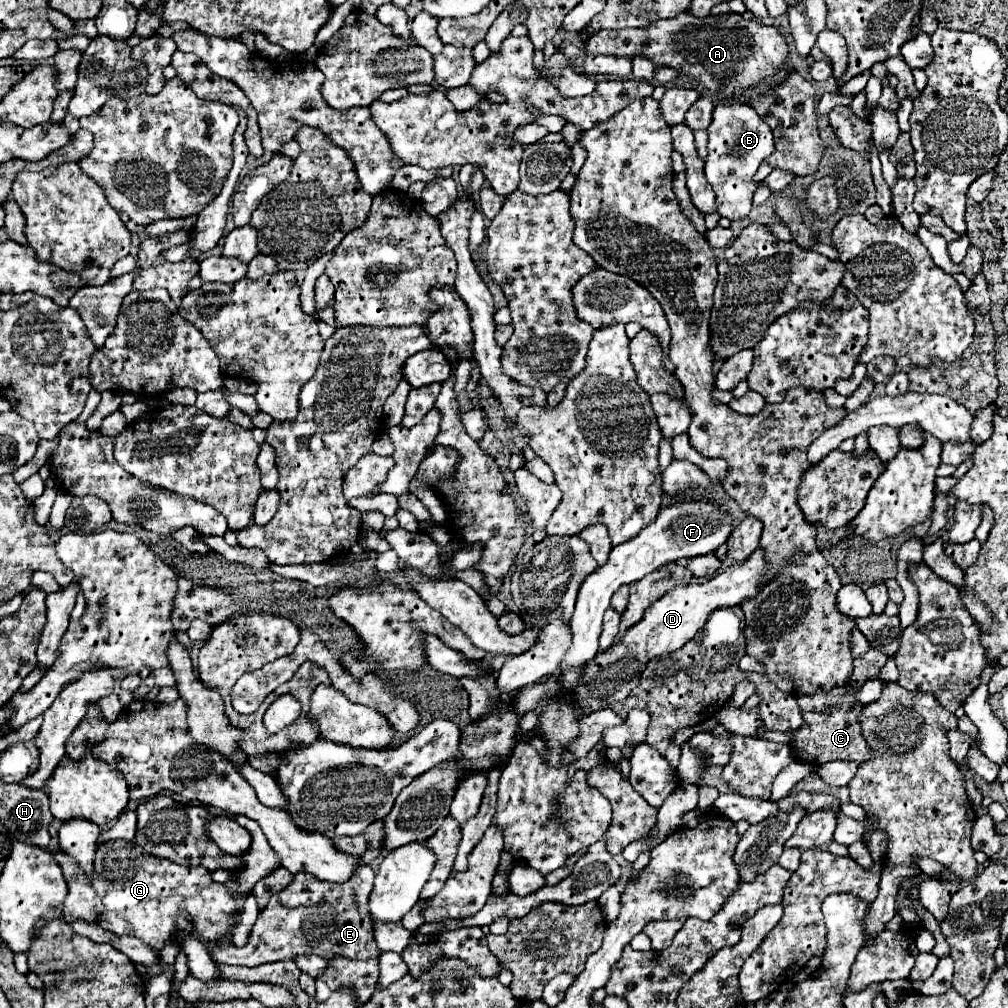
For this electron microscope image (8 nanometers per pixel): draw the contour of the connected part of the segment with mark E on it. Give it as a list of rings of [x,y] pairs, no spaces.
[[[361,865],[357,873],[347,881],[347,883],[329,883],[329,881],[317,881],[309,873],[297,873],[293,883],[283,889],[281,893],[273,895],[269,905],[259,913],[253,933],[249,937],[249,943],[245,947],[235,947],[235,945],[219,945],[209,951],[211,959],[217,963],[227,963],[227,965],[245,965],[245,967],[259,967],[263,963],[273,963],[273,961],[285,961],[293,959],[301,953],[309,955],[319,955],[329,961],[329,957],[347,957],[347,959],[369,959],[369,957],[379,957],[381,951],[377,949],[377,943],[373,939],[373,929],[371,929],[371,917],[367,913],[367,901],[369,893],[373,889],[373,869],[369,865]]]

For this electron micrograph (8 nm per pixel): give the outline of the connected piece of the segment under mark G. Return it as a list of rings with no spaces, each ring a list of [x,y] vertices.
[[[115,839],[99,845],[93,863],[93,875],[77,867],[75,861],[59,861],[59,867],[69,887],[63,921],[71,923],[73,919],[81,919],[87,923],[97,923],[117,935],[133,935],[155,951],[161,951],[165,941],[173,937],[175,913],[179,909],[191,911],[193,927],[207,941],[217,941],[217,937],[225,935],[237,917],[237,913],[225,913],[235,911],[235,897],[229,893],[227,885],[215,883],[207,869],[189,869],[173,861],[153,857],[145,853],[135,841]]]

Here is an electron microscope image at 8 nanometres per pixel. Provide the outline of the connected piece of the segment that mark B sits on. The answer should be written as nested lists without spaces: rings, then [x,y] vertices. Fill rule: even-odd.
[[[719,103],[713,109],[713,119],[709,125],[709,155],[705,159],[705,177],[717,193],[719,215],[731,221],[743,219],[751,211],[753,193],[757,183],[753,175],[757,173],[759,163],[773,153],[773,133],[769,125],[755,113],[753,107],[741,103]]]

